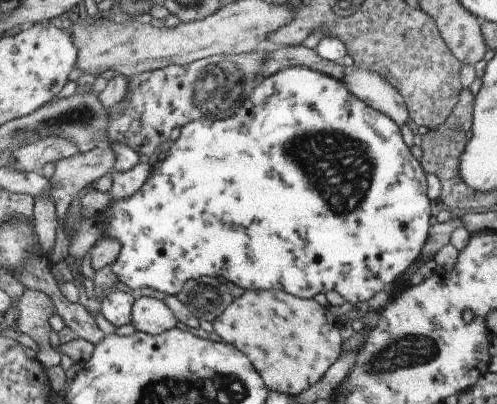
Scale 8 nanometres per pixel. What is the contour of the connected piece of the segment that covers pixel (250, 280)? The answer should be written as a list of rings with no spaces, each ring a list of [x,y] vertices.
[[[288,67],[279,70],[278,72],[272,73],[266,77],[260,78],[255,87],[250,91],[248,98],[240,105],[240,108],[233,113],[232,116],[223,119],[206,119],[200,117],[199,119],[193,120],[192,122],[186,123],[183,127],[180,127],[179,136],[173,143],[169,145],[168,156],[165,156],[164,160],[157,162],[152,166],[150,176],[144,181],[144,184],[140,187],[140,190],[136,194],[133,194],[130,198],[120,201],[119,199],[112,199],[108,209],[102,212],[101,219],[101,236],[106,235],[111,239],[116,239],[121,244],[121,249],[117,254],[116,260],[110,265],[118,281],[126,284],[128,288],[132,289],[134,295],[137,295],[140,288],[148,286],[152,290],[159,290],[164,294],[175,294],[180,290],[180,287],[184,284],[185,280],[198,279],[202,277],[218,277],[222,280],[227,281],[231,286],[237,286],[247,290],[270,290],[276,289],[284,291],[285,293],[291,294],[292,296],[301,299],[312,299],[316,294],[322,294],[335,290],[351,304],[356,302],[366,302],[370,300],[376,292],[390,288],[390,286],[398,279],[406,269],[412,265],[422,248],[426,237],[429,234],[430,226],[430,215],[434,212],[436,205],[431,203],[429,198],[426,196],[426,181],[425,172],[423,168],[413,157],[411,149],[406,147],[400,136],[399,126],[390,120],[387,116],[381,115],[379,112],[372,110],[367,104],[364,104],[359,98],[356,98],[348,89],[343,85],[343,82],[336,80],[331,76],[324,75],[321,72],[310,70],[306,67]]]

